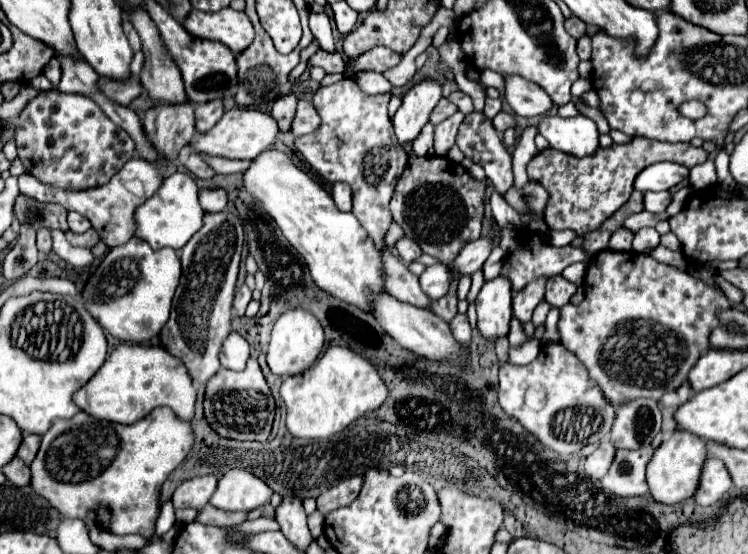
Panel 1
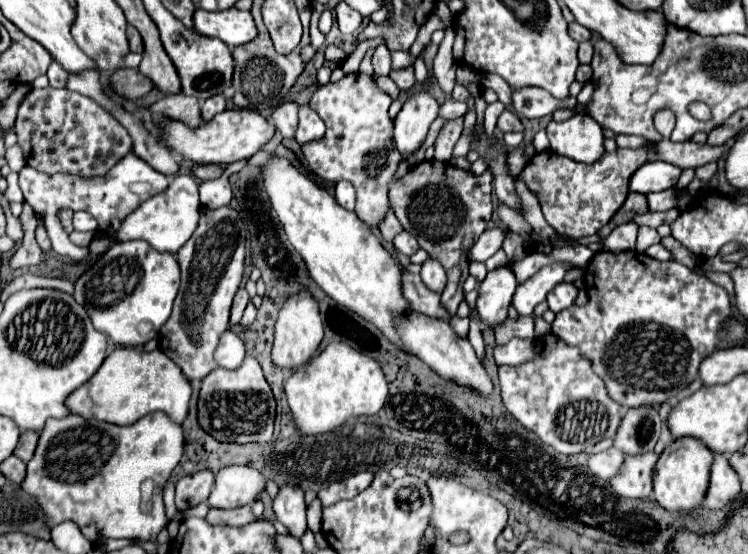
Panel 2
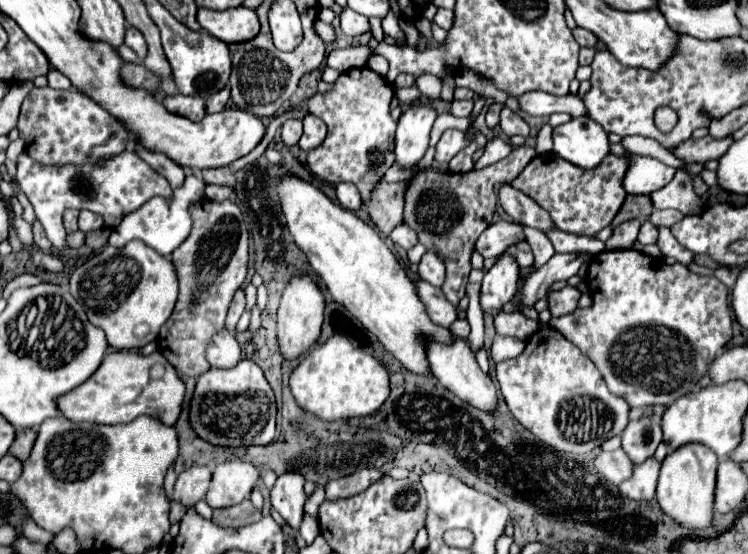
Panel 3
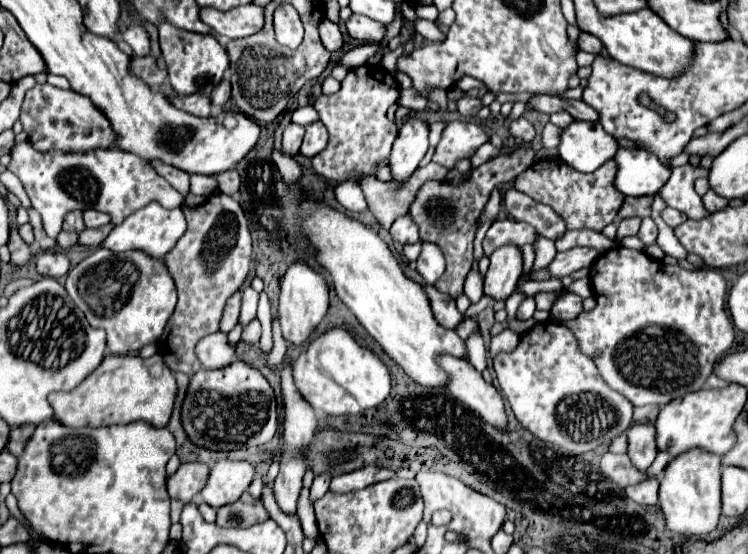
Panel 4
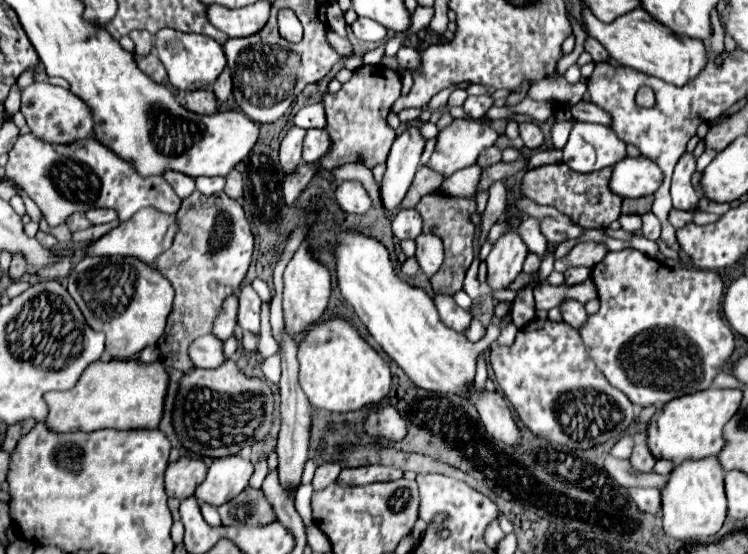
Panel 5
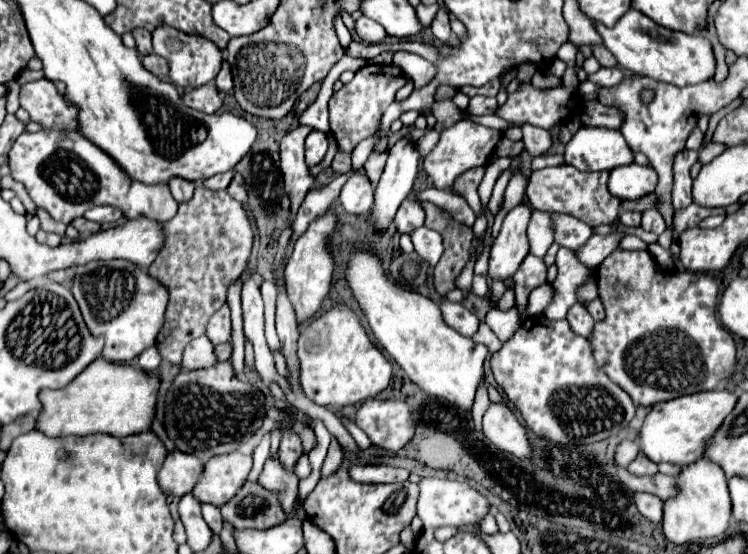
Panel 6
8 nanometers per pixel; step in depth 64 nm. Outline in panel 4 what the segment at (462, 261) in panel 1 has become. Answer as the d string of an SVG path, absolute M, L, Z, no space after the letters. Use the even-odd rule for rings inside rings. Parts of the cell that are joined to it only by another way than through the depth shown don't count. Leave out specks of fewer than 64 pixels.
M496 220L486 238L484 238L484 254L490 256L496 248L504 246L504 244L518 244L518 246L524 246L524 244L530 244L534 246L536 244L536 228L532 228L530 224L526 222L514 222L514 220Z

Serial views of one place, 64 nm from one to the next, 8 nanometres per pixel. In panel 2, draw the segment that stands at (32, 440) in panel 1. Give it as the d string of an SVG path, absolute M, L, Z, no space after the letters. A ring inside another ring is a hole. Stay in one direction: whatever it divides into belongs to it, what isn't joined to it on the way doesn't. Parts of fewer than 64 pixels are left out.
M22 432L14 454L16 454L22 462L28 462L28 460L32 458L34 450L36 450L36 444L38 444L38 434L36 434L36 432Z

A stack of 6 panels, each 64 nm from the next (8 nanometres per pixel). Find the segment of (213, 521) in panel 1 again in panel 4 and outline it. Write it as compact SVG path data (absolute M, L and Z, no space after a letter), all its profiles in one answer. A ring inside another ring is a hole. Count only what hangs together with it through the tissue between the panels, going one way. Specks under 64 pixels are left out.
M244 492L244 496L232 504L218 508L218 520L216 524L222 528L236 528L236 526L252 526L258 522L268 520L268 512L262 506L262 500L252 498L250 492Z

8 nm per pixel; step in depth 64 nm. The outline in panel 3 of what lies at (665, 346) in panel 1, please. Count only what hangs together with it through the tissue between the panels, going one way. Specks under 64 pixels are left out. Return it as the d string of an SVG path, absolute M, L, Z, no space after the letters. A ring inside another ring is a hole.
M608 250L596 254L588 266L588 292L592 296L590 308L560 318L552 318L550 326L560 330L572 344L580 348L602 372L608 390L622 396L632 408L640 406L668 406L672 400L698 388L698 382L708 372L708 364L722 354L732 338L732 316L728 310L728 288L714 276L698 276L684 264L666 264L648 254L626 250Z

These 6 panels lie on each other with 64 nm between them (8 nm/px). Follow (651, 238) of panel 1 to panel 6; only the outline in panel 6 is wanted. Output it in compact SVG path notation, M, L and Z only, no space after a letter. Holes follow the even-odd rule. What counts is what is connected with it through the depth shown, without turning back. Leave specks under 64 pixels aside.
M650 208L642 214L642 228L646 232L654 232L654 234L660 236L666 230L666 222L664 222L664 218L660 216L660 212L656 208Z

